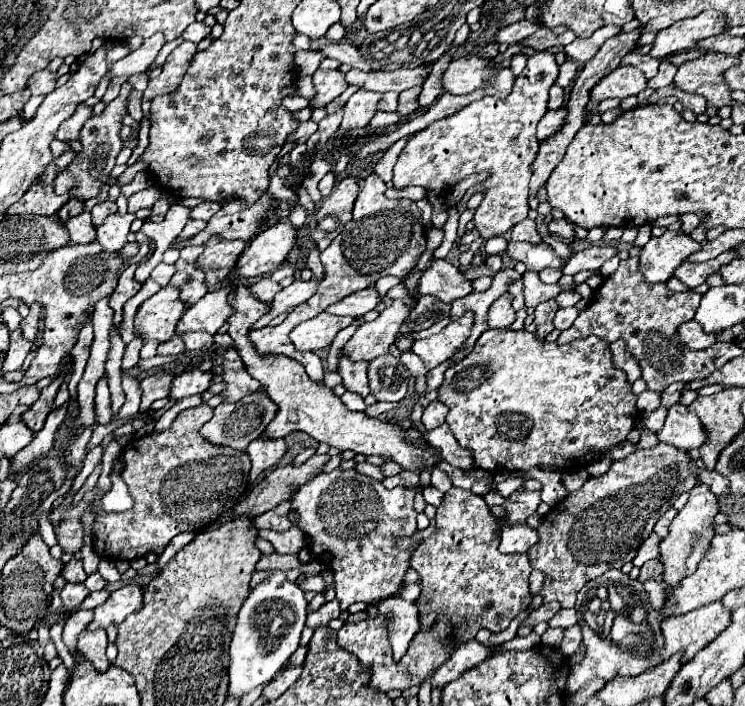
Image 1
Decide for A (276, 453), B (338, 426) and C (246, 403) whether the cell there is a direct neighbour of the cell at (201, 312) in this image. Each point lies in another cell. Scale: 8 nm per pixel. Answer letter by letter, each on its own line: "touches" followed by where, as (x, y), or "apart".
A: apart
B: touches (228, 303)
C: apart

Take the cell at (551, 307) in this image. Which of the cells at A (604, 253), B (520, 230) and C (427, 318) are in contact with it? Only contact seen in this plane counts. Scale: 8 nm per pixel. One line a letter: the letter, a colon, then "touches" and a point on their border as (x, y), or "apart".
A: apart
B: apart
C: apart

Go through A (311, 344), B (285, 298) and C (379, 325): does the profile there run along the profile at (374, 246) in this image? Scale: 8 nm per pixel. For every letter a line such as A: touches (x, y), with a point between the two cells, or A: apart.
A: touches (299, 324)
B: touches (307, 300)
C: apart

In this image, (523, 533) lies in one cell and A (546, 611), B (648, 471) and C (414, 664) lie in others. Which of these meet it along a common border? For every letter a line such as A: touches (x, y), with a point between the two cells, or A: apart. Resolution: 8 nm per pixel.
A: apart
B: touches (536, 543)
C: touches (499, 543)

